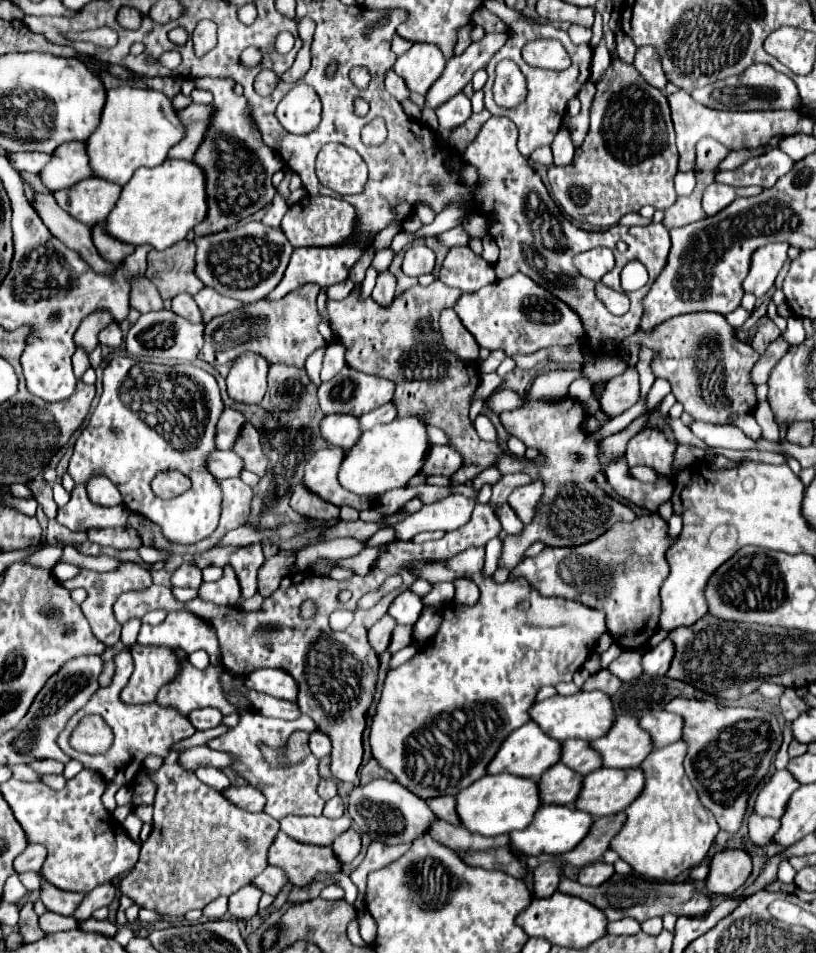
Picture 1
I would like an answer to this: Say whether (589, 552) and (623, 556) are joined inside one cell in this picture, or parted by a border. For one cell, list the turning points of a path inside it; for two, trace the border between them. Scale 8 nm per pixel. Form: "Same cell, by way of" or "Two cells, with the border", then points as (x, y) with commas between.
Same cell, by way of (606, 555)

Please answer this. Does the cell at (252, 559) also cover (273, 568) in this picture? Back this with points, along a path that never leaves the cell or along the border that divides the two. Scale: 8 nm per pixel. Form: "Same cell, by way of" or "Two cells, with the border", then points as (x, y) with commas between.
Two cells, with the border (257, 594), (259, 585), (259, 570), (265, 563), (265, 558)

